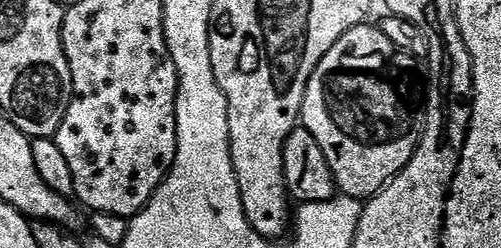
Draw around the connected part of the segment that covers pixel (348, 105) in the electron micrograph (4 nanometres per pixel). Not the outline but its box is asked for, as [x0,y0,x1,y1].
[300,22,428,202]

